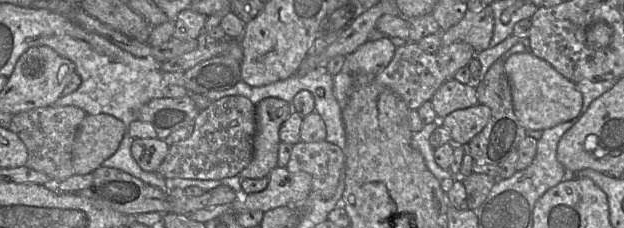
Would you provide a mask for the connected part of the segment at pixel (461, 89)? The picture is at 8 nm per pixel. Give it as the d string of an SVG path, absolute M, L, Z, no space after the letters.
M447 79L430 102L438 119L443 119L453 111L479 104L474 84L463 84L455 79Z

